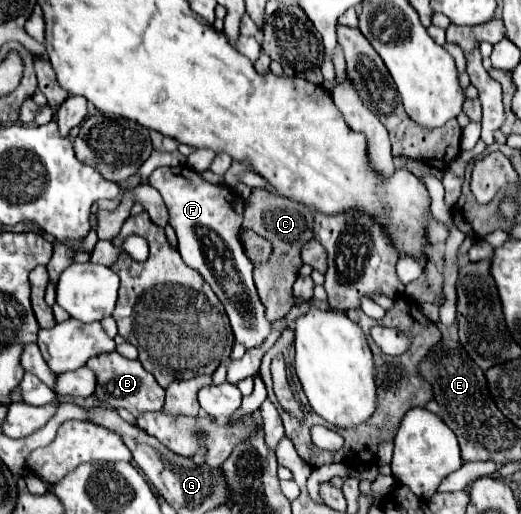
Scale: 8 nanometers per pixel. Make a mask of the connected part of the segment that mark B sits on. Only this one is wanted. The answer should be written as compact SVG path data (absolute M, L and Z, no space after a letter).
M112 351L90 359L88 367L96 373L96 397L100 403L106 403L110 407L126 407L132 415L140 415L144 411L158 411L164 405L164 389L156 383L154 375L150 375L140 365L140 361L126 359L118 351Z

